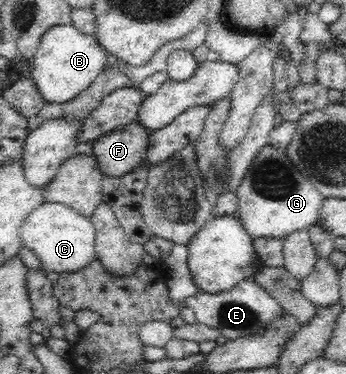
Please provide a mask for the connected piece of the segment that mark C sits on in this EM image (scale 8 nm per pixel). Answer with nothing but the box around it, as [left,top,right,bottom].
[20,201,96,271]

